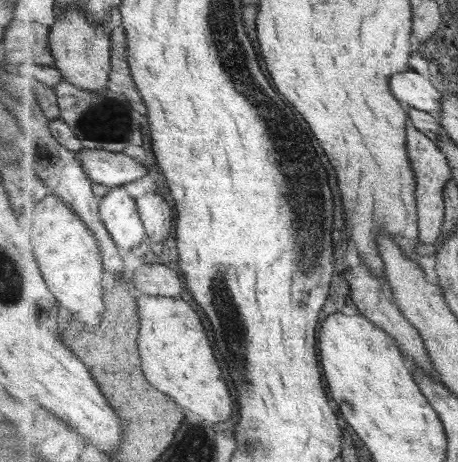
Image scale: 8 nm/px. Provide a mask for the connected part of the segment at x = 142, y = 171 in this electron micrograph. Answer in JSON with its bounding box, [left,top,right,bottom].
[78,148,148,187]

